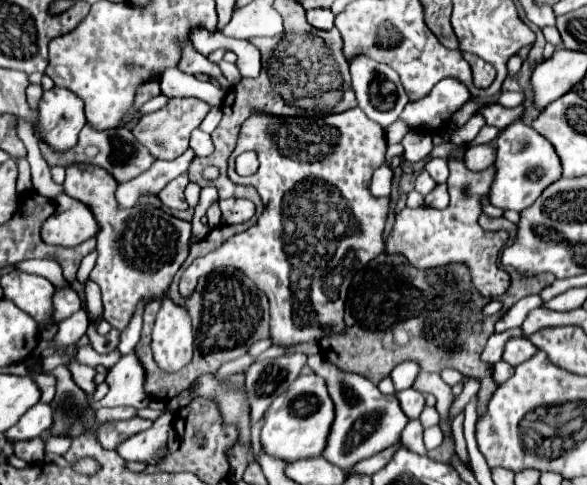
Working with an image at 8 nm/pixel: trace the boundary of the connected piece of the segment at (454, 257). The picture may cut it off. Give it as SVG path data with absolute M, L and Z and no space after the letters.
M464 150L454 152L452 160L448 162L450 176L448 176L448 192L450 204L446 210L434 208L406 208L400 216L396 216L394 238L390 238L388 246L396 254L406 256L406 260L416 268L436 268L446 266L452 262L464 262L470 268L472 282L482 296L496 298L508 290L510 276L508 272L498 266L498 254L508 240L508 232L486 232L478 224L480 216L480 198L488 194L492 184L494 166L482 170L480 174L470 172L464 166Z

